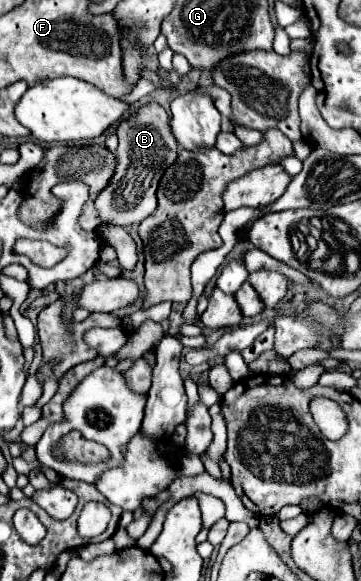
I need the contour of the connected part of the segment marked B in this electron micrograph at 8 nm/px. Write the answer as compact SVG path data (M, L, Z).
M157 102L141 106L137 114L131 114L127 120L123 120L117 126L117 136L117 170L109 186L95 200L95 208L103 222L113 226L131 226L155 212L155 190L163 172L177 160L177 142L169 128L169 116Z

